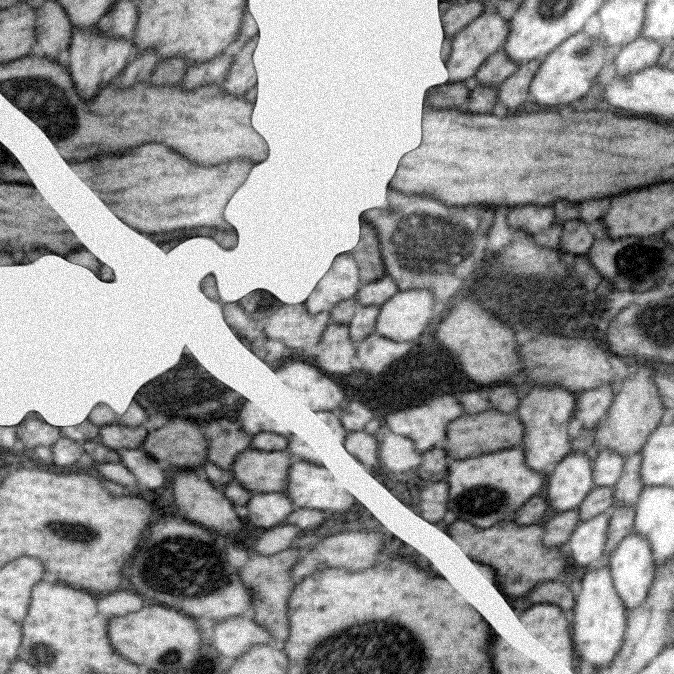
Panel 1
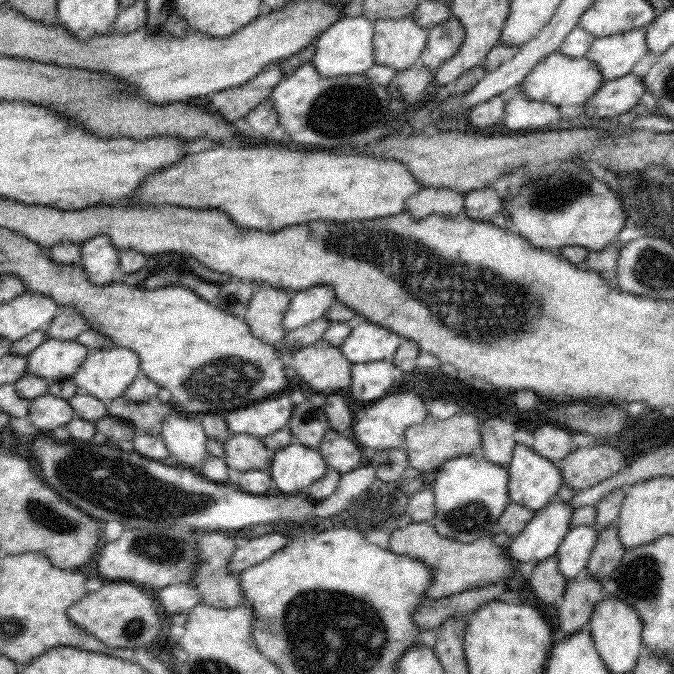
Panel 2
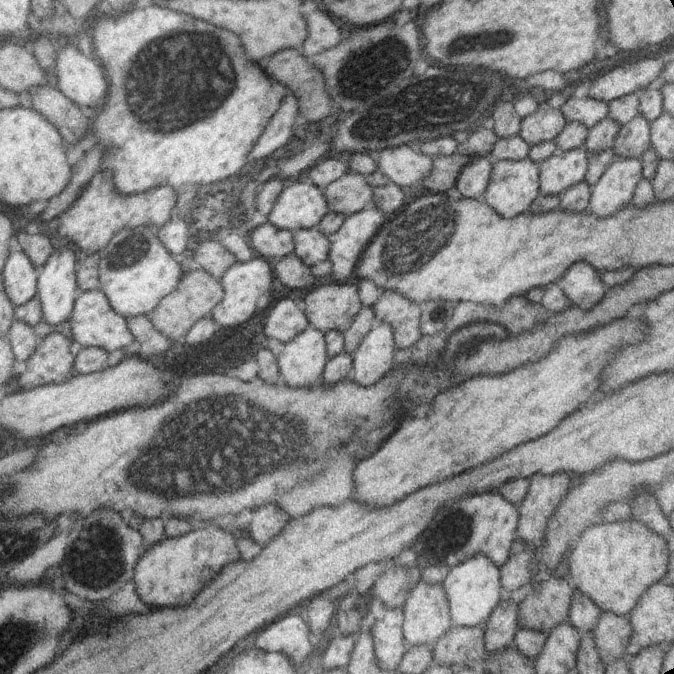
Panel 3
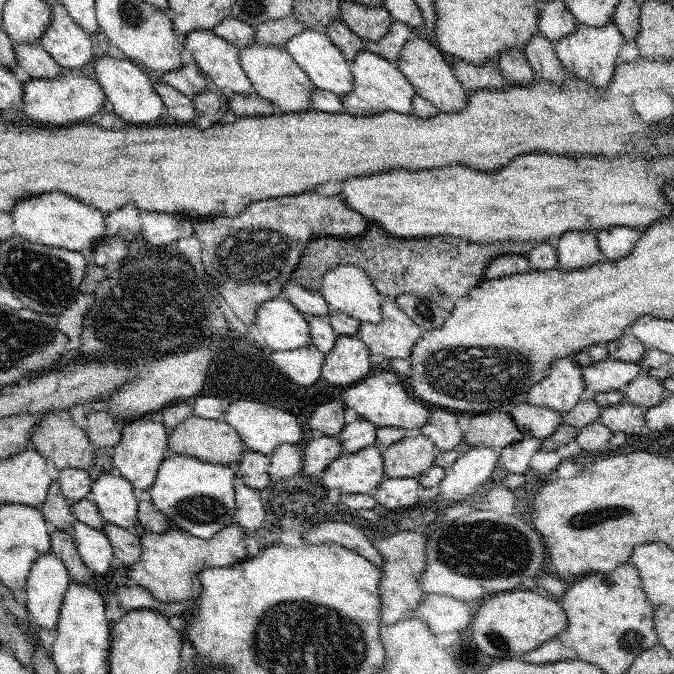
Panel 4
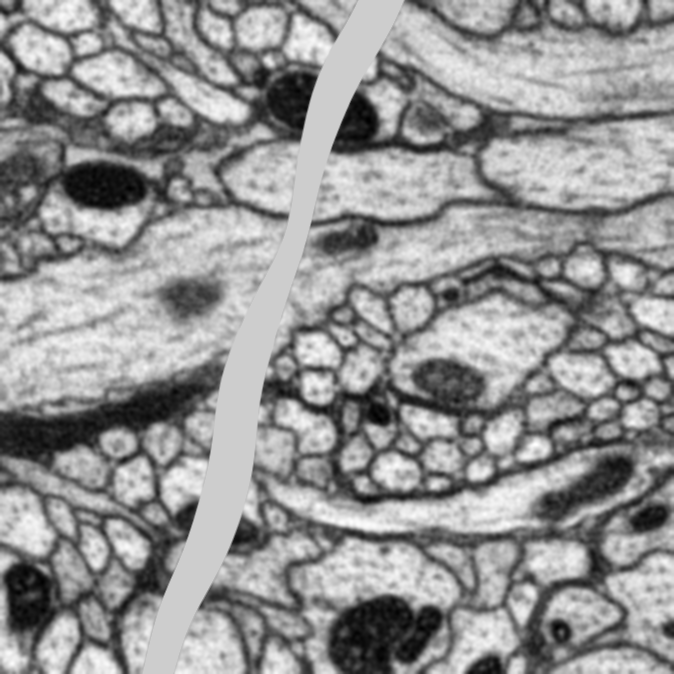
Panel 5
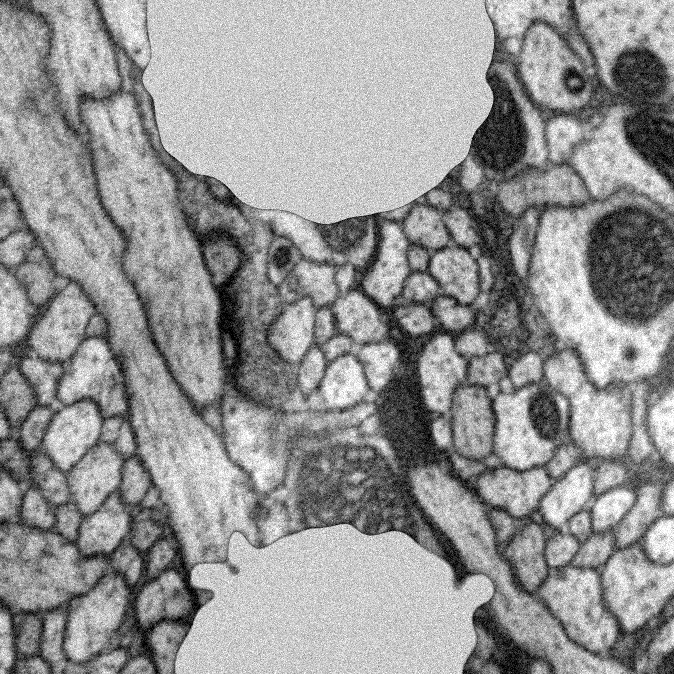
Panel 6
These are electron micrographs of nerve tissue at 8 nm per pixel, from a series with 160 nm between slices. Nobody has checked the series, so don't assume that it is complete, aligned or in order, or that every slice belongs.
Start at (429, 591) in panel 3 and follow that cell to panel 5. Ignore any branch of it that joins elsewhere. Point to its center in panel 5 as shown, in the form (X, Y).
(259, 29)

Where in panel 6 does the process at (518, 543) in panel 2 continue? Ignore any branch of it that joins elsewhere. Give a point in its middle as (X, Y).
(563, 500)

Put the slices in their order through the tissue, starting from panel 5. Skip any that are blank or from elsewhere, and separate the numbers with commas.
5, 2, 3, 6, 4, 1

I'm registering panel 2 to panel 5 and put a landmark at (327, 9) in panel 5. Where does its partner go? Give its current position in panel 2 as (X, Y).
(326, 16)

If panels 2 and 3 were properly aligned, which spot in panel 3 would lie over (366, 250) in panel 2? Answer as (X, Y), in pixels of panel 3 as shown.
(355, 427)

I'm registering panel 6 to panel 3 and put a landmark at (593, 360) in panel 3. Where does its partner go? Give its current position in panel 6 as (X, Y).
(132, 181)

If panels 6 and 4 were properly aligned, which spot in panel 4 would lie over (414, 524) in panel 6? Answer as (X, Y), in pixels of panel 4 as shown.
(136, 357)

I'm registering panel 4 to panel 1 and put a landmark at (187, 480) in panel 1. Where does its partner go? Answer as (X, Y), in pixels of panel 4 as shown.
(472, 466)

